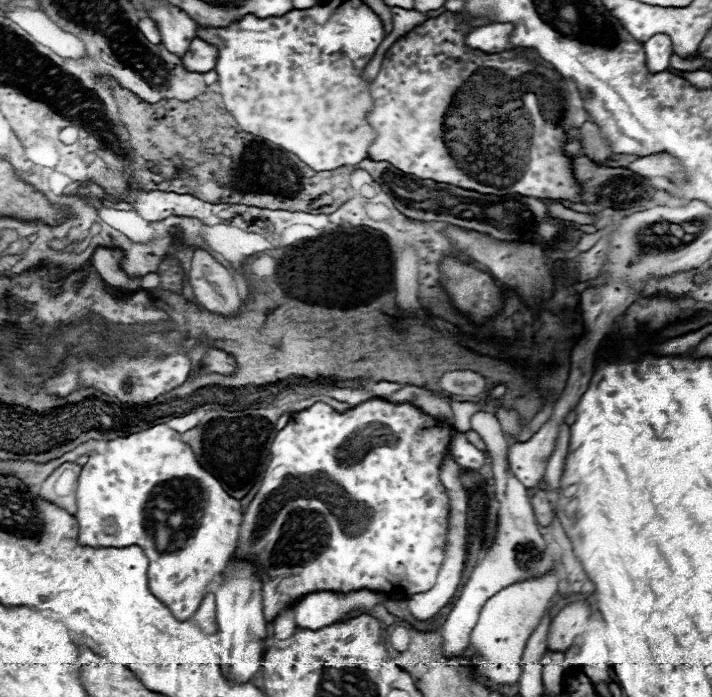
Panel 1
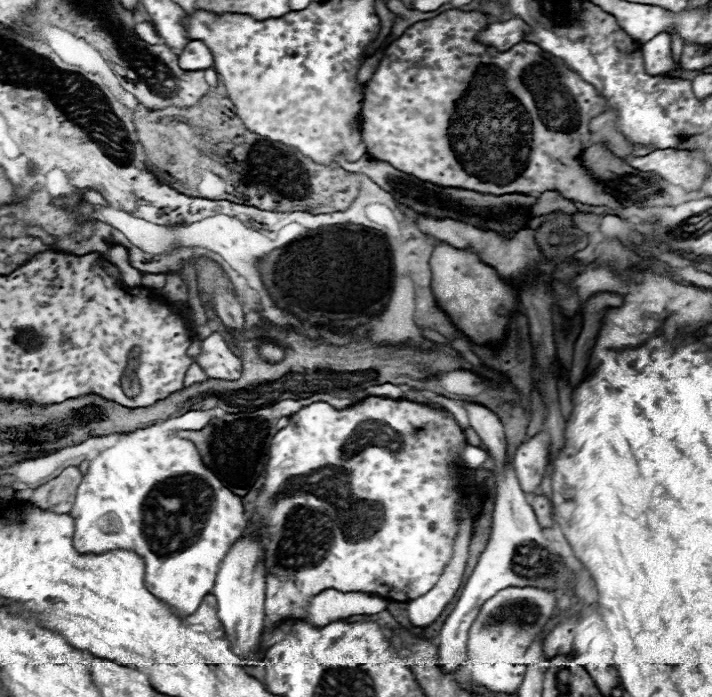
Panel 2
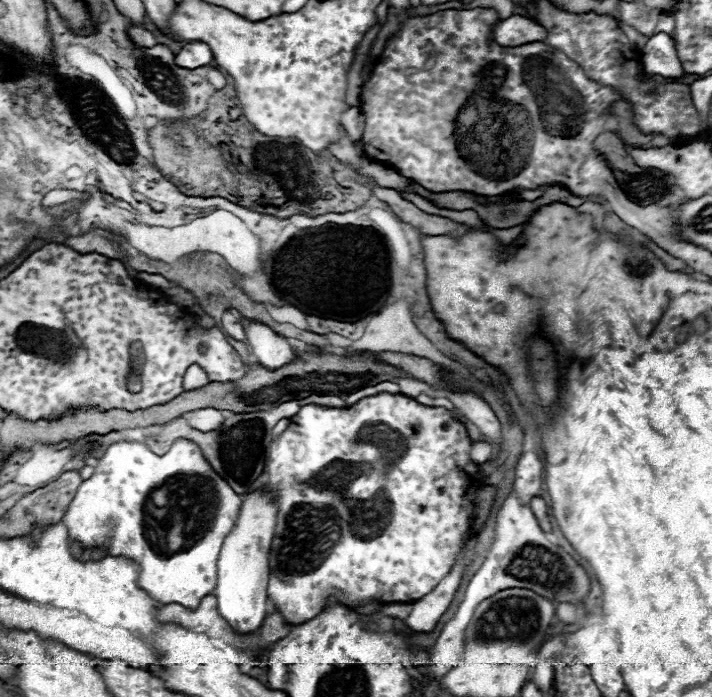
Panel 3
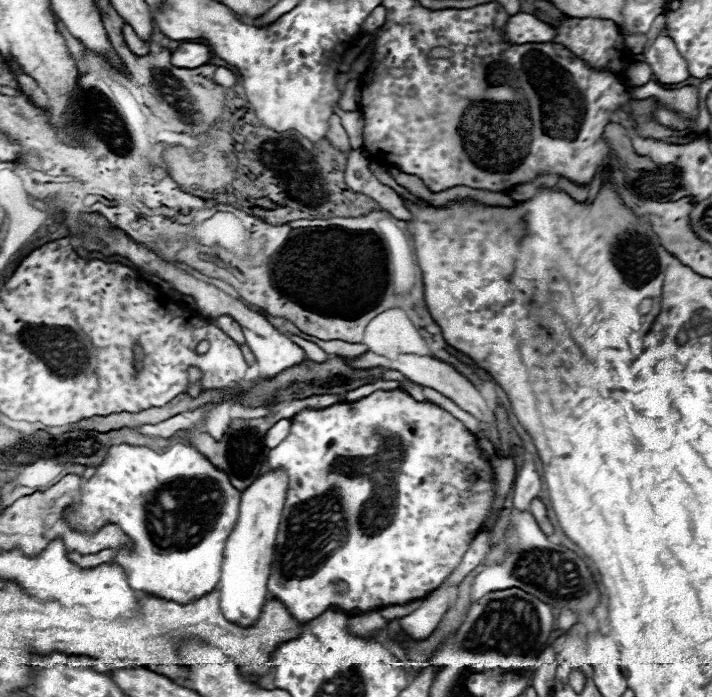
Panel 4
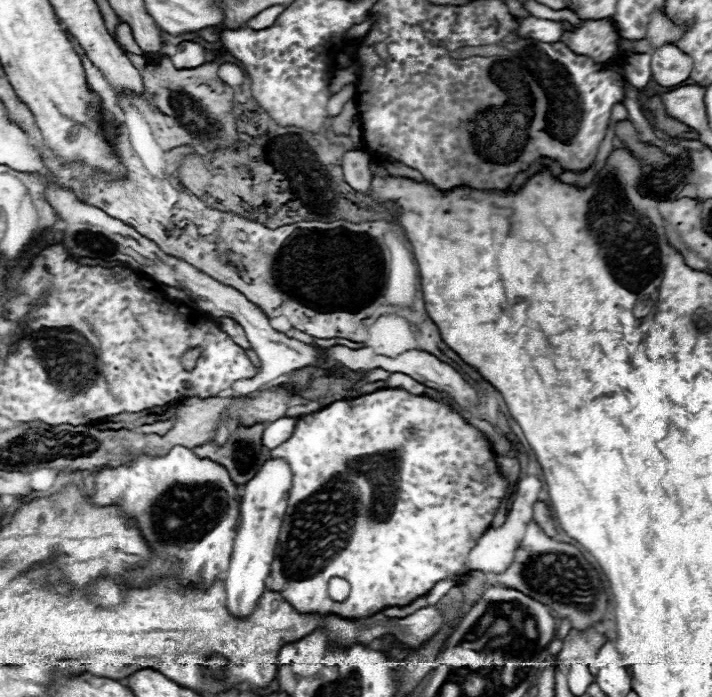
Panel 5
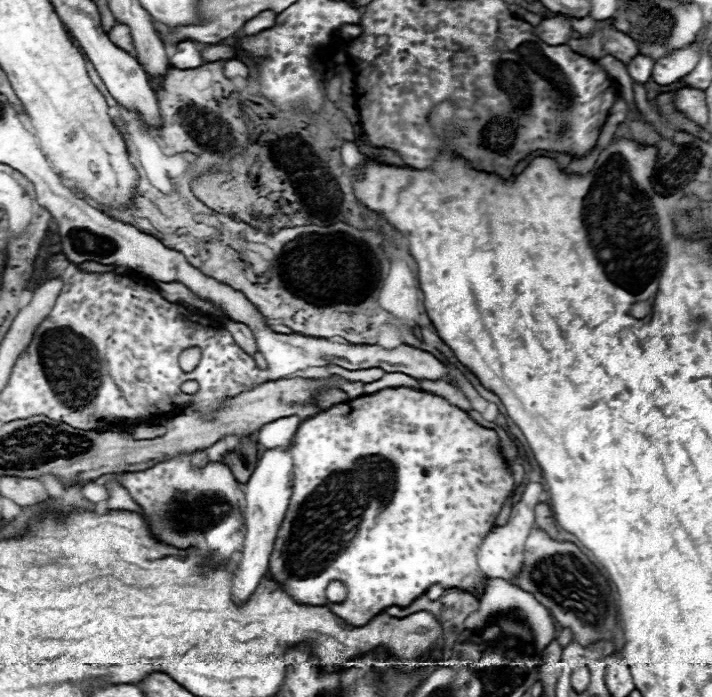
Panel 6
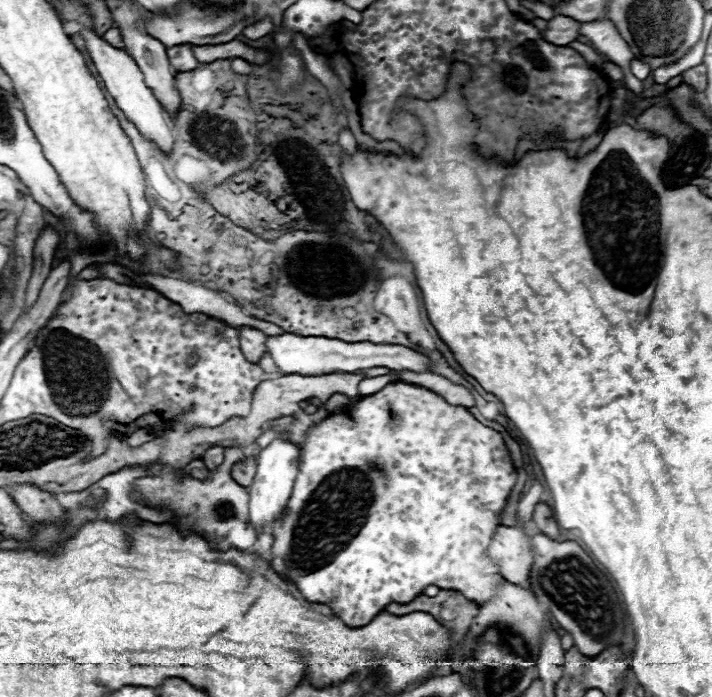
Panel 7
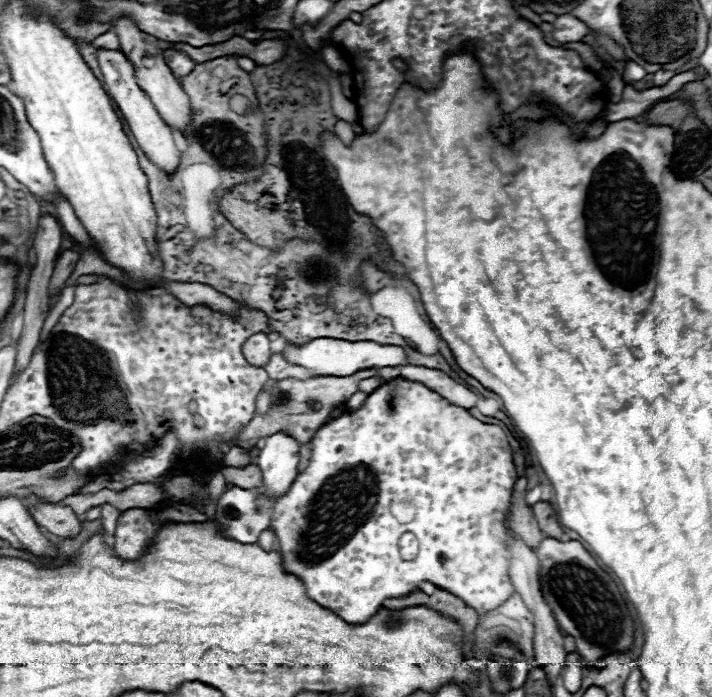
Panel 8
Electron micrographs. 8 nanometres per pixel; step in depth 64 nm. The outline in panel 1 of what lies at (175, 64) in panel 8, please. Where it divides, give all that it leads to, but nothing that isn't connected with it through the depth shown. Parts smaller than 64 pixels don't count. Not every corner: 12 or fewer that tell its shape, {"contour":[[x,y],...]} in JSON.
{"contour":[[200,38],[192,40],[182,56],[184,68],[210,72],[218,48]]}

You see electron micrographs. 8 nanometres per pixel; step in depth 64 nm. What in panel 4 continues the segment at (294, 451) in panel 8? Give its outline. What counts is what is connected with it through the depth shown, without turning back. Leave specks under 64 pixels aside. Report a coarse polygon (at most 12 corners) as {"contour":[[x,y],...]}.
{"contour":[[288,478],[242,492],[216,590],[226,620],[256,624]]}

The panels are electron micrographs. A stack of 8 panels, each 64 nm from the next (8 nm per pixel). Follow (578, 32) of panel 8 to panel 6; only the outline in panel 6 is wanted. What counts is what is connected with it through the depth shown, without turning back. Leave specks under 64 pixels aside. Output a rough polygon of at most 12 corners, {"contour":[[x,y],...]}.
{"contour":[[544,18],[532,30],[546,44],[566,44],[572,24]]}

